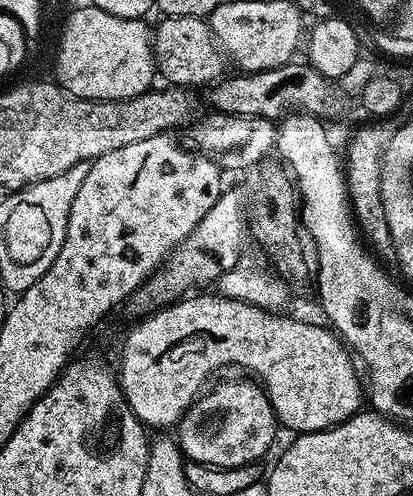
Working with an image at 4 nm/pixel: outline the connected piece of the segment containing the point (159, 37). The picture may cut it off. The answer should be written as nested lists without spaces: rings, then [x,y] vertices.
[[[162,16],[152,32],[154,63],[159,77],[170,86],[209,86],[227,71],[227,57],[214,39],[209,23],[201,16]]]

